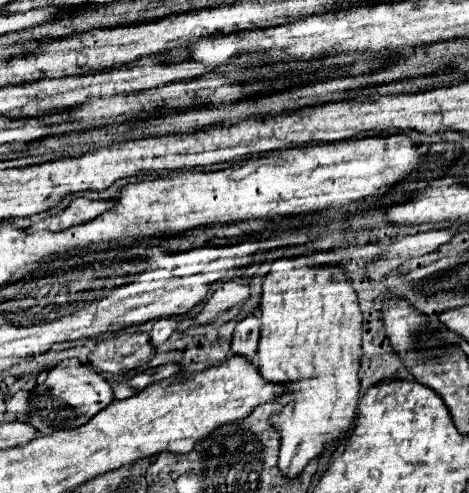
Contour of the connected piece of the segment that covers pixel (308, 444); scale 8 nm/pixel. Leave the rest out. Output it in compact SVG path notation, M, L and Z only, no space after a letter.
M300 265L288 271L270 271L264 277L260 321L260 345L254 365L266 381L298 383L288 385L284 409L272 417L272 425L276 425L276 429L280 431L278 467L286 477L296 477L312 457L322 455L326 451L326 445L338 439L342 431L348 431L352 427L360 389L358 369L362 355L362 313L352 281L342 265Z

